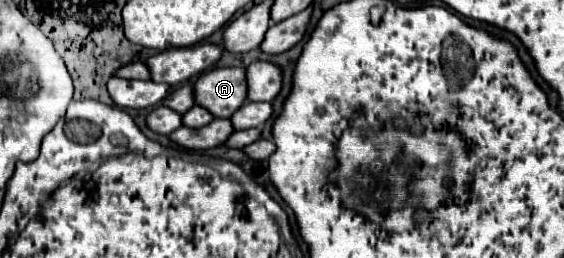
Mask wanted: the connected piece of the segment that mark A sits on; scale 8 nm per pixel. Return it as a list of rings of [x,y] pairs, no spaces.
[[[214,68],[202,74],[194,84],[194,98],[216,118],[232,118],[248,100],[246,68]]]

